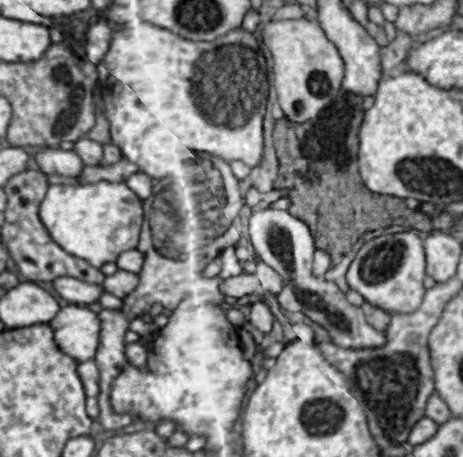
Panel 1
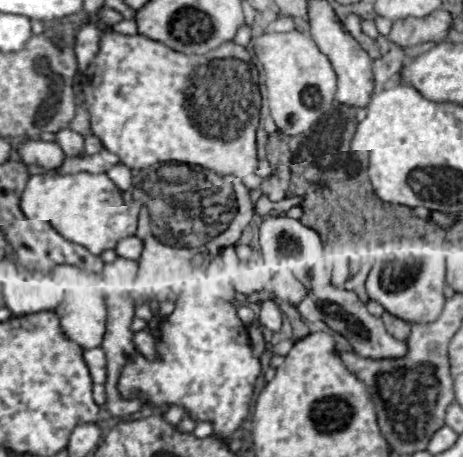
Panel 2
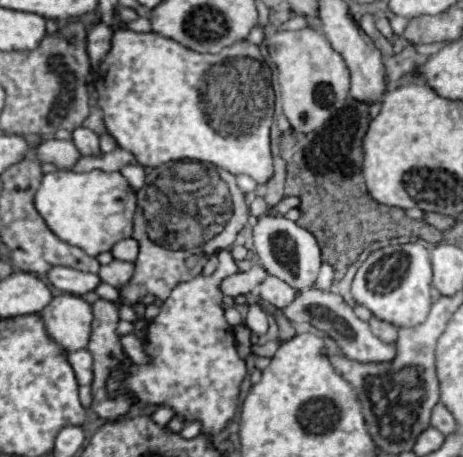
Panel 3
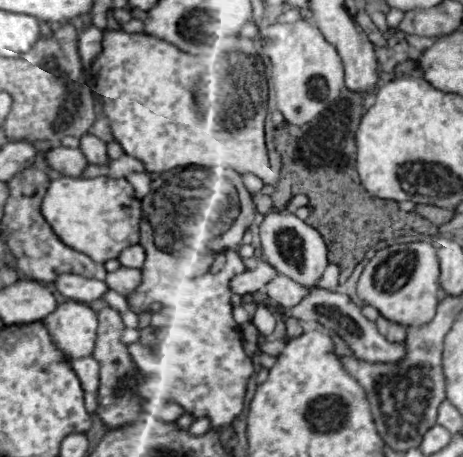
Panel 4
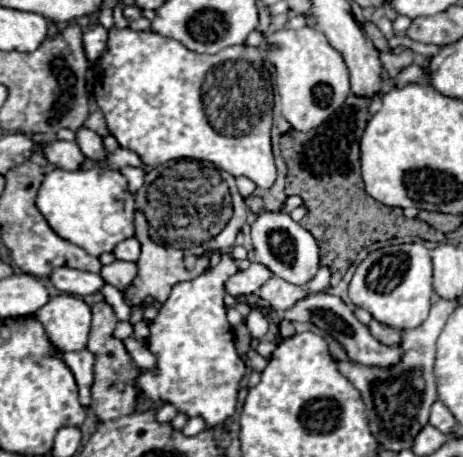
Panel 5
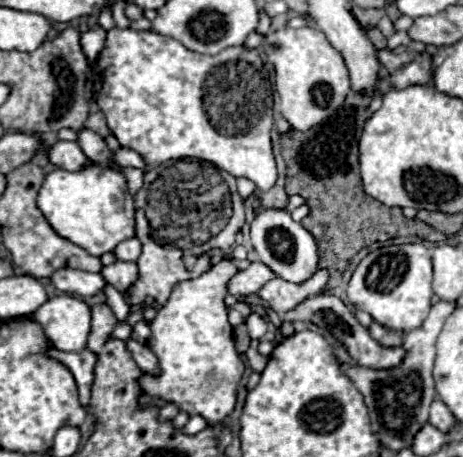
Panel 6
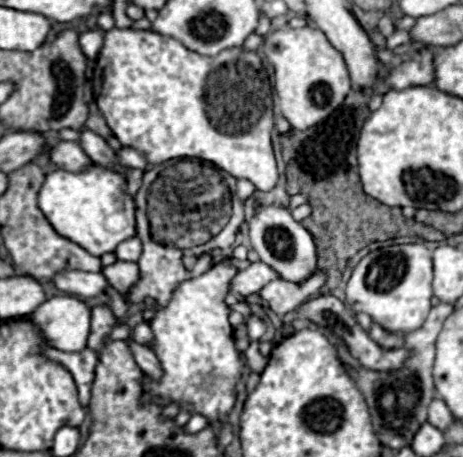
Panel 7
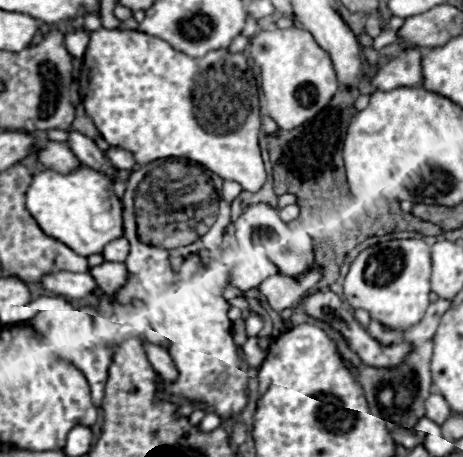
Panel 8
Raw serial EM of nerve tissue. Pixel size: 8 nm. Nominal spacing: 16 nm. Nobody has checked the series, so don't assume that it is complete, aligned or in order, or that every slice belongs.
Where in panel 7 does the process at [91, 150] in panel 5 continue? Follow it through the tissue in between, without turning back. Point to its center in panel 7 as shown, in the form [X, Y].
[97, 148]

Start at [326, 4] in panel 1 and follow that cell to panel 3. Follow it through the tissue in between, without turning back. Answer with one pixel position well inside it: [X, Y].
[366, 63]

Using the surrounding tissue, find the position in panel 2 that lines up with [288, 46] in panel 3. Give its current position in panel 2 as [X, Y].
[274, 48]

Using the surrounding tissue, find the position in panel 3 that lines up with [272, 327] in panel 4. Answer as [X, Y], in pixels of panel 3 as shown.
[265, 329]

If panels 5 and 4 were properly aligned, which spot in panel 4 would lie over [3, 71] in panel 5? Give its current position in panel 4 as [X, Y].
[9, 78]

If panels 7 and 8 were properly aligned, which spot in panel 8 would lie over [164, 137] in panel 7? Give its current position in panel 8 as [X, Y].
[151, 137]

